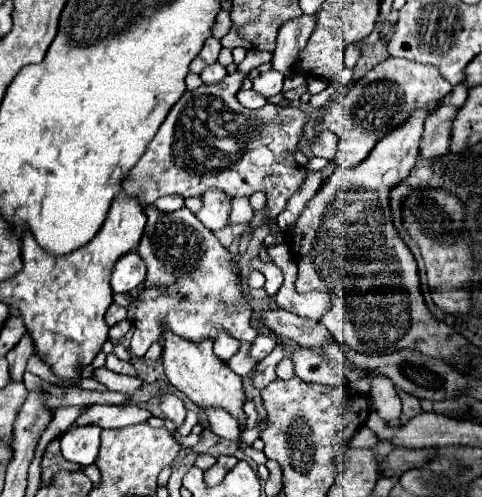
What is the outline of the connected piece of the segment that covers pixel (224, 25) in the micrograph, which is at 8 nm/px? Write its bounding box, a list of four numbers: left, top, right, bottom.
[212,8,232,40]

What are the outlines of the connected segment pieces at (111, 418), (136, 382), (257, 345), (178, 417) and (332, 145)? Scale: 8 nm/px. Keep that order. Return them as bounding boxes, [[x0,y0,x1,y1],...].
[[70,405,150,429],[94,367,144,393],[248,335,276,363],[160,393,186,427],[312,131,336,159]]

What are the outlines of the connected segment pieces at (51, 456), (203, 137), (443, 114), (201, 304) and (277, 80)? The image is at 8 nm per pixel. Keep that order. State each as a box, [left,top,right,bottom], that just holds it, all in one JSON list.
[[42,439,80,479],[122,71,306,219],[420,105,458,159],[130,207,258,357],[252,69,284,97]]

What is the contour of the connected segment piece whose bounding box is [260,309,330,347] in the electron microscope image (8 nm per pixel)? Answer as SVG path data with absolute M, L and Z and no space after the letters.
M268 309L260 315L260 321L264 327L268 327L274 335L280 335L284 339L290 339L298 345L306 347L320 347L328 337L330 331L322 323L306 323L306 319L292 315L282 309Z

